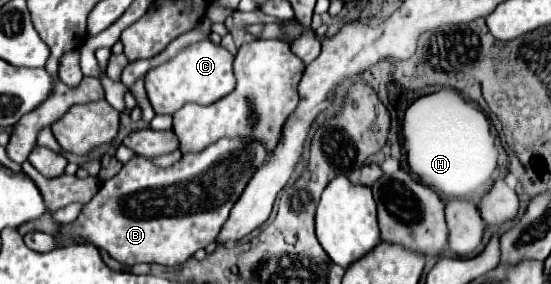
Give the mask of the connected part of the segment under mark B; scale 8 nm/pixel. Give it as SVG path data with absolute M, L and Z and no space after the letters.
M221 138L199 154L183 154L181 160L167 168L157 166L149 158L133 156L127 164L123 164L119 174L101 184L91 202L83 206L79 218L73 224L65 224L61 232L69 238L71 244L87 240L97 248L107 250L117 262L127 266L141 262L163 264L171 268L179 266L189 260L197 248L205 248L207 244L215 242L221 226L229 218L233 204L239 200L251 176L265 160L267 148L261 142L251 142L251 138Z

